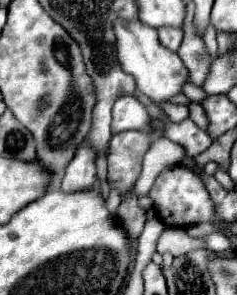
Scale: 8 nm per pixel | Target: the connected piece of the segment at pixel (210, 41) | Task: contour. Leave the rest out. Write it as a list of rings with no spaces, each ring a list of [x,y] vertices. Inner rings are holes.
[[[208,27],[208,31],[206,31],[206,35],[202,37],[202,41],[204,41],[206,49],[208,49],[210,61],[214,61],[214,59],[218,57],[218,55],[216,55],[216,31],[214,31],[214,27]]]

